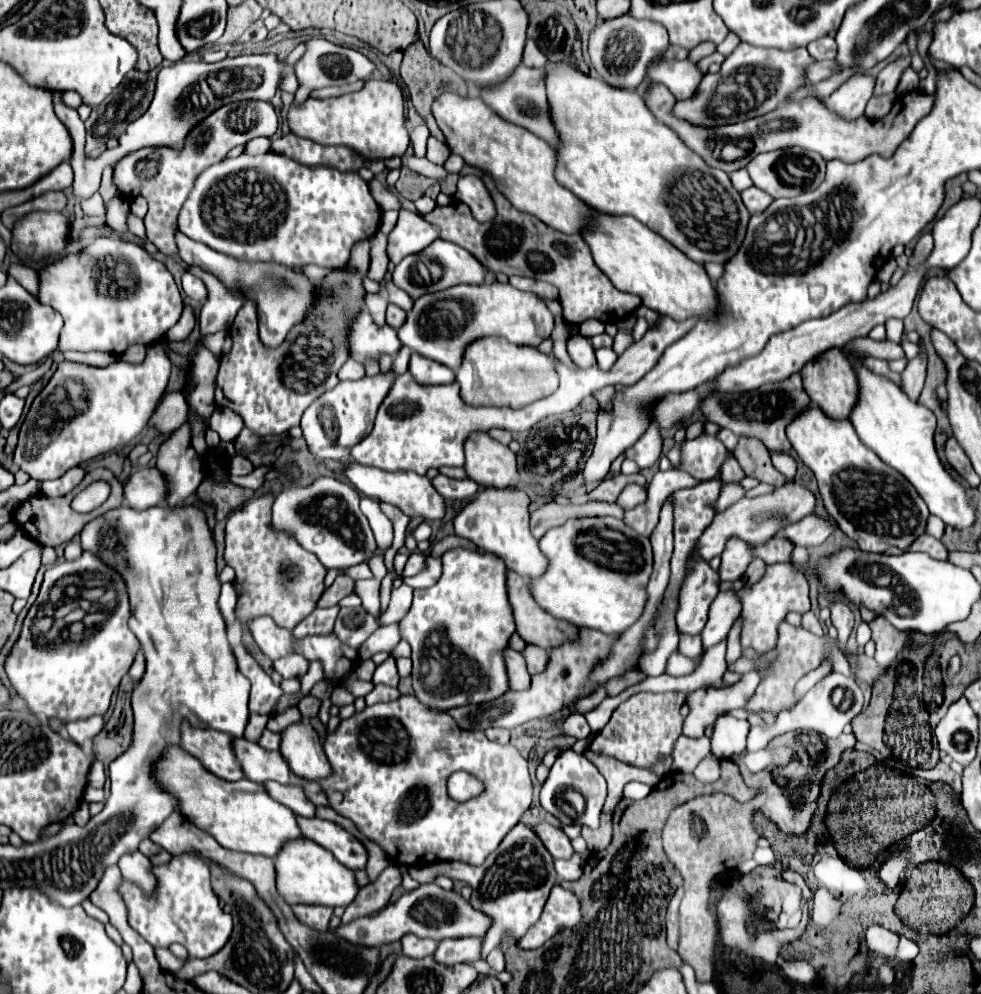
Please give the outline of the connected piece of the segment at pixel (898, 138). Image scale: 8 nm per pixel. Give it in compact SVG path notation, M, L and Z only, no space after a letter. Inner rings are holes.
M662 84L652 86L646 94L646 106L650 108L650 112L654 114L656 120L660 120L662 124L668 124L706 164L730 174L734 170L744 168L760 152L772 152L772 150L782 150L782 148L792 148L792 146L800 146L800 148L818 152L826 160L838 158L844 162L858 162L870 154L880 154L880 156L890 158L896 152L896 148L912 134L918 120L928 114L928 108L932 108L934 98L922 90L914 90L914 92L900 96L896 100L896 104L892 106L892 110L884 118L868 120L866 116L862 116L862 118L850 122L850 120L842 120L840 116L834 116L834 112L822 108L820 100L806 96L802 100L788 100L764 116L756 116L756 118L750 118L744 122L724 124L724 126L716 126L716 128L694 126L686 120L676 118L672 114L674 104L676 104L676 98ZM726 144L742 144L742 150L746 150L744 156L734 162L722 160L720 152Z

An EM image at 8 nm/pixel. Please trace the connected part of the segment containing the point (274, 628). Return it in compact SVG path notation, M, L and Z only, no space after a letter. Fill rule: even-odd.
M260 616L252 622L248 622L248 628L250 628L256 644L260 646L260 650L270 660L278 660L278 658L284 658L284 656L294 652L292 632L286 628L280 628L268 616Z

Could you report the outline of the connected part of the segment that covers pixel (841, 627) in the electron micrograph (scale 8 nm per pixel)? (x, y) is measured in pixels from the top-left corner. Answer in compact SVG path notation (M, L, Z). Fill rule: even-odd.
M844 602L832 604L830 606L830 612L832 612L832 624L838 630L838 642L840 644L846 644L852 628L854 628L854 614L850 612L848 604L844 604Z

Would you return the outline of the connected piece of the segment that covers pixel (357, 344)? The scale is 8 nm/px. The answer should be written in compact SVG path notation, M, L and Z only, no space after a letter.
M362 310L350 324L350 354L360 364L368 358L378 360L380 354L394 356L400 348L402 342L398 340L396 330L390 326L376 326L366 310Z

